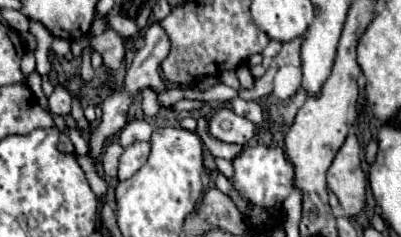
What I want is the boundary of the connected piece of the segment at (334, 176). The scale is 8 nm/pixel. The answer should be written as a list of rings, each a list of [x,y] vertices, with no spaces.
[[[350,133],[328,169],[328,189],[340,199],[348,217],[356,217],[366,203],[366,177],[360,167],[360,145]]]

